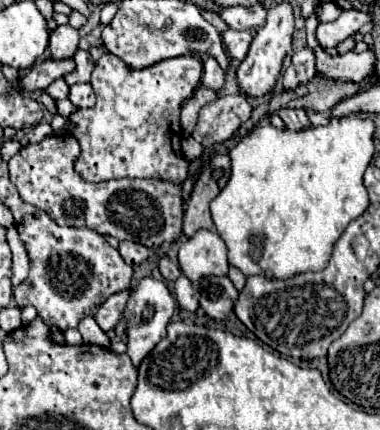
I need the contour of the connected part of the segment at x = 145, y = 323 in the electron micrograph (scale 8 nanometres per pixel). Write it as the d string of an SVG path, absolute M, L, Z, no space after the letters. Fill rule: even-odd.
M144 277L136 285L136 289L130 291L130 299L124 309L124 319L126 319L126 335L128 335L128 357L132 359L132 363L136 367L158 345L158 341L164 339L164 333L172 319L174 309L176 309L176 303L174 303L170 291L158 279Z

